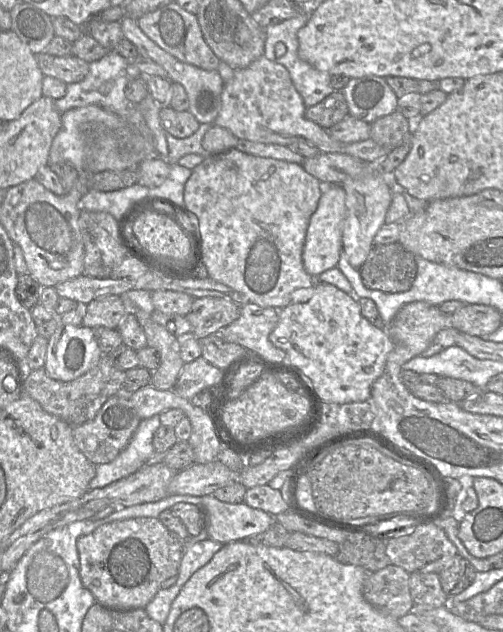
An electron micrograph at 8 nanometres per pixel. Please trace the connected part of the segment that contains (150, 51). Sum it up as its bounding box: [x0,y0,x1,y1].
[120,16,224,124]

